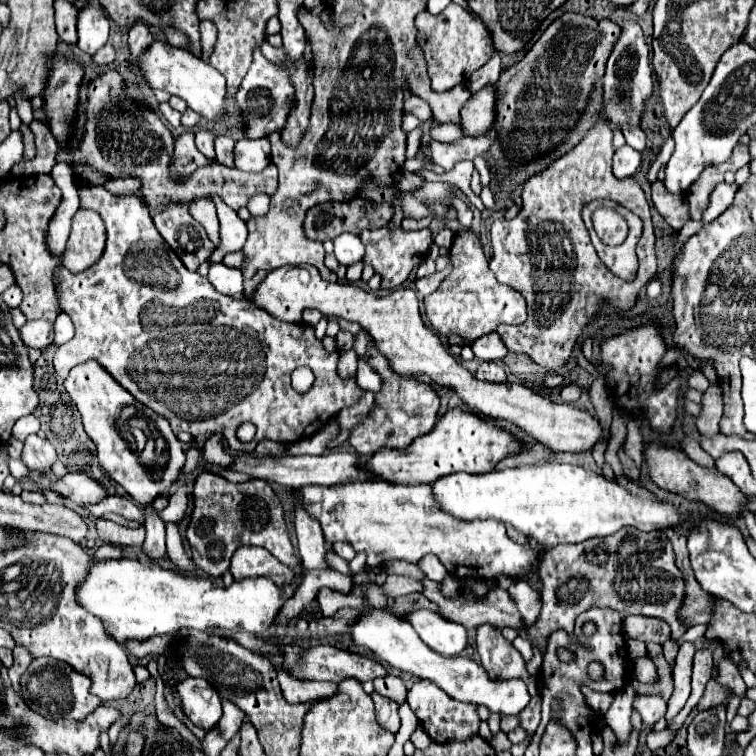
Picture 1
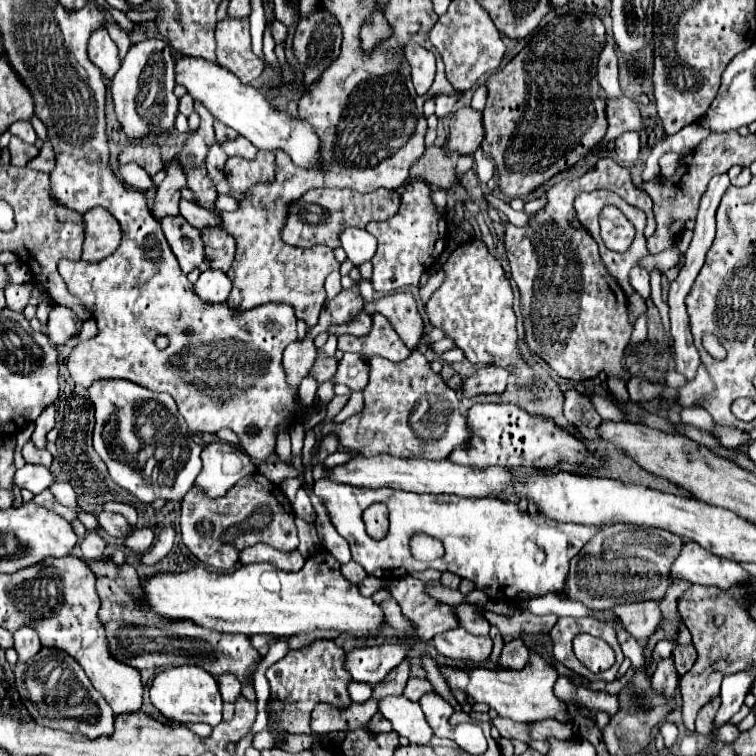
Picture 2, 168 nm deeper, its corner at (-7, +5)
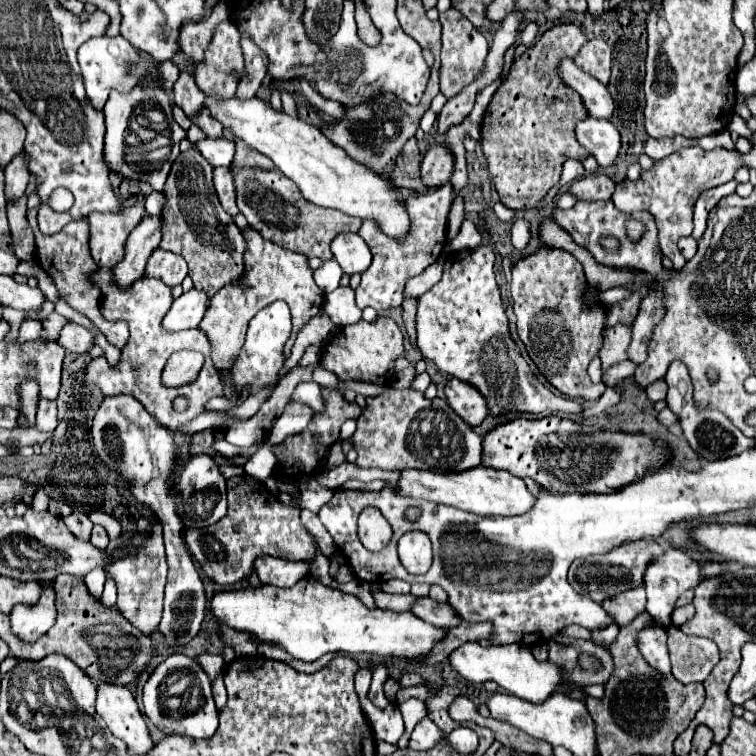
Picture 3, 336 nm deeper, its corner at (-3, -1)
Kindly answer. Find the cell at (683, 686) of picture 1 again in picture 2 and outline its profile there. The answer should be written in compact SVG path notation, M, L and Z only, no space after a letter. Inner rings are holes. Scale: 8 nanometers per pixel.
M662 724L662 726L660 726L660 732L662 732L664 738L665 748L670 750L672 744L674 744L674 740L676 740L676 736L678 736L676 726L674 726L674 724Z

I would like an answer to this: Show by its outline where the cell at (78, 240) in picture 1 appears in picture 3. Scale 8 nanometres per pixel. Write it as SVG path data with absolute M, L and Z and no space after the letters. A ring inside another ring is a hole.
M130 206L118 214L92 212L90 224L90 252L94 262L102 268L114 268L124 256L124 242L132 228L146 216L144 206Z

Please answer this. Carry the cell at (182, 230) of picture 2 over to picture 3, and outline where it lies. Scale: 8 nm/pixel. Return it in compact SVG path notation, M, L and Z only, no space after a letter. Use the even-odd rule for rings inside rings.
M156 248L152 252L152 256L148 258L146 274L160 278L168 286L176 286L176 284L182 284L182 280L186 278L188 266L186 266L184 258L180 258L178 254Z

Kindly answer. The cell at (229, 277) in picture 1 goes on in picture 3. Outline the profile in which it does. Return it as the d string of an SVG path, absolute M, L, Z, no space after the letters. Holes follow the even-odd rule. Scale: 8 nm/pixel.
M192 288L190 292L174 300L172 308L164 316L164 328L174 332L198 328L206 310L208 310L208 294L204 294L204 290Z

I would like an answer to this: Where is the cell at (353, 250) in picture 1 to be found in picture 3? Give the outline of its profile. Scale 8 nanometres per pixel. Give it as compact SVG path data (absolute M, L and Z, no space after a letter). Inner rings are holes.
M338 234L332 240L332 254L346 274L362 274L372 262L368 244L358 234Z

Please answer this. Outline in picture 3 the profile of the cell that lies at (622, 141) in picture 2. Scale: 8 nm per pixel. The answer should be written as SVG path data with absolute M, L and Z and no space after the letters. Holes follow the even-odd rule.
M590 116L576 124L576 136L578 142L588 148L592 156L596 156L600 166L612 166L612 162L616 162L622 138L612 122Z

